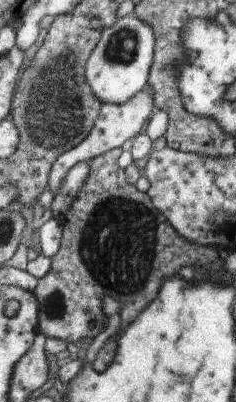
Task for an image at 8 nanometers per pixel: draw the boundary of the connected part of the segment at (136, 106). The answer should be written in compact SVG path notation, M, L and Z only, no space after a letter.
M150 85L145 87L143 92L137 93L131 101L125 101L123 105L114 105L109 101L102 103L100 117L96 120L96 125L92 128L89 136L80 145L61 153L56 160L56 164L53 165L52 172L50 173L50 181L48 182L53 196L60 189L71 167L74 167L81 161L90 163L94 158L104 155L106 152L121 148L127 140L134 139L139 133L145 131L146 124L155 110L154 90Z

